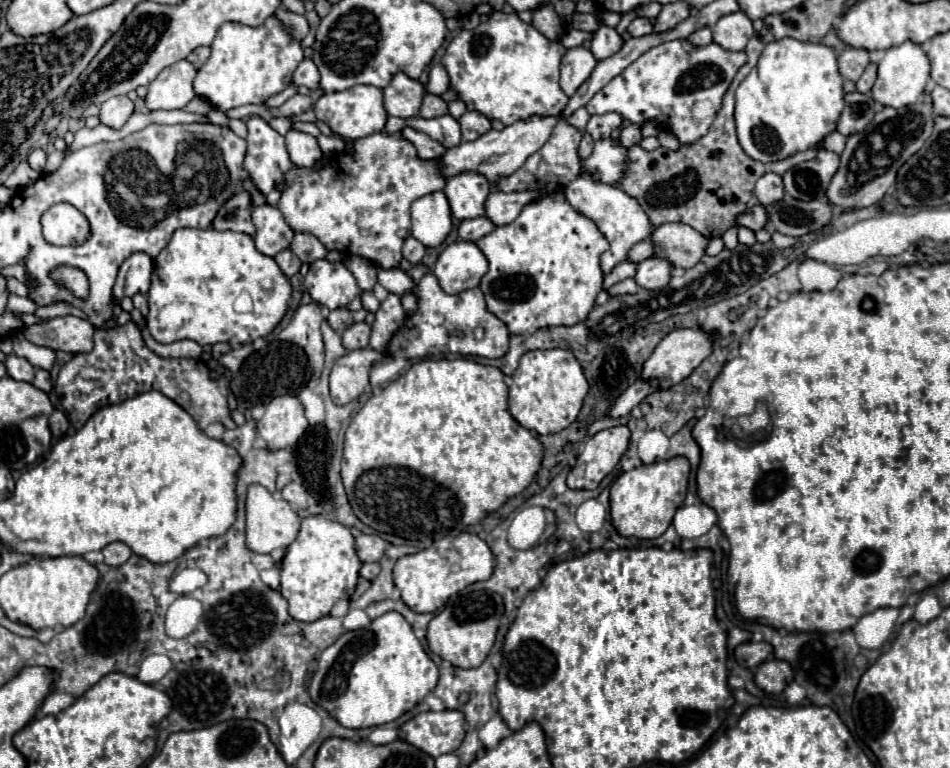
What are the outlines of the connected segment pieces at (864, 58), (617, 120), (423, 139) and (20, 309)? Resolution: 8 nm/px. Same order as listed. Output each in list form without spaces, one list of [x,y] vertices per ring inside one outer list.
[[[847,47],[841,55],[839,55],[839,73],[845,79],[857,81],[861,77],[861,73],[865,71],[865,67],[869,65],[869,51],[867,49],[855,49],[855,47]]]
[[[609,113],[609,115],[591,115],[589,123],[587,123],[587,133],[599,141],[599,139],[607,139],[611,137],[611,133],[623,125],[623,119],[621,115],[617,113]]]
[[[411,127],[403,129],[403,137],[415,145],[421,159],[439,159],[447,151],[445,147],[441,147],[441,143],[437,143],[429,135],[425,135],[421,131],[415,131]]]
[[[10,295],[6,304],[6,311],[16,313],[33,314],[37,309],[36,304],[27,297],[19,297],[17,295]]]

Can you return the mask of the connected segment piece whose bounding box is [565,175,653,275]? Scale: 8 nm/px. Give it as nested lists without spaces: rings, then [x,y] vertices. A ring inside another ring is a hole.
[[[579,175],[573,183],[569,183],[565,187],[565,199],[569,201],[569,205],[573,209],[577,209],[587,219],[591,219],[597,225],[597,229],[605,235],[605,239],[609,241],[609,251],[601,255],[601,271],[605,275],[615,265],[627,261],[627,251],[635,243],[651,237],[653,225],[649,223],[649,217],[645,215],[645,211],[641,211],[641,205],[637,203],[637,199],[625,195],[625,191],[621,191],[621,187],[603,185],[603,183],[597,183],[585,175]]]

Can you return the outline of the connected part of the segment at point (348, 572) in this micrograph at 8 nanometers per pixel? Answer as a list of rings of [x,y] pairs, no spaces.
[[[305,517],[297,539],[287,547],[281,561],[281,595],[289,601],[289,615],[297,621],[317,621],[319,617],[329,615],[339,599],[353,595],[359,579],[359,569],[361,561],[355,553],[355,541],[349,527],[329,521],[325,517]]]

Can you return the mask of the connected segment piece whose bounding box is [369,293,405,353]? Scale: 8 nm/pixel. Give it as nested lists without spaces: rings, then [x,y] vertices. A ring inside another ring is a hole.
[[[389,293],[389,297],[381,303],[381,307],[375,313],[375,321],[371,325],[373,333],[371,333],[369,347],[383,353],[385,347],[389,345],[389,339],[401,327],[403,321],[405,321],[405,311],[403,311],[399,295]]]

